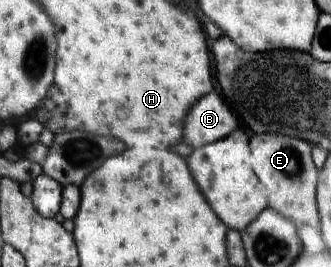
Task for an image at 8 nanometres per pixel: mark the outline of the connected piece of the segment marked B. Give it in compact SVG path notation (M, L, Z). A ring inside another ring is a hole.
M223 92L205 94L187 112L183 120L181 142L199 148L229 137L240 128L236 116L226 105Z

